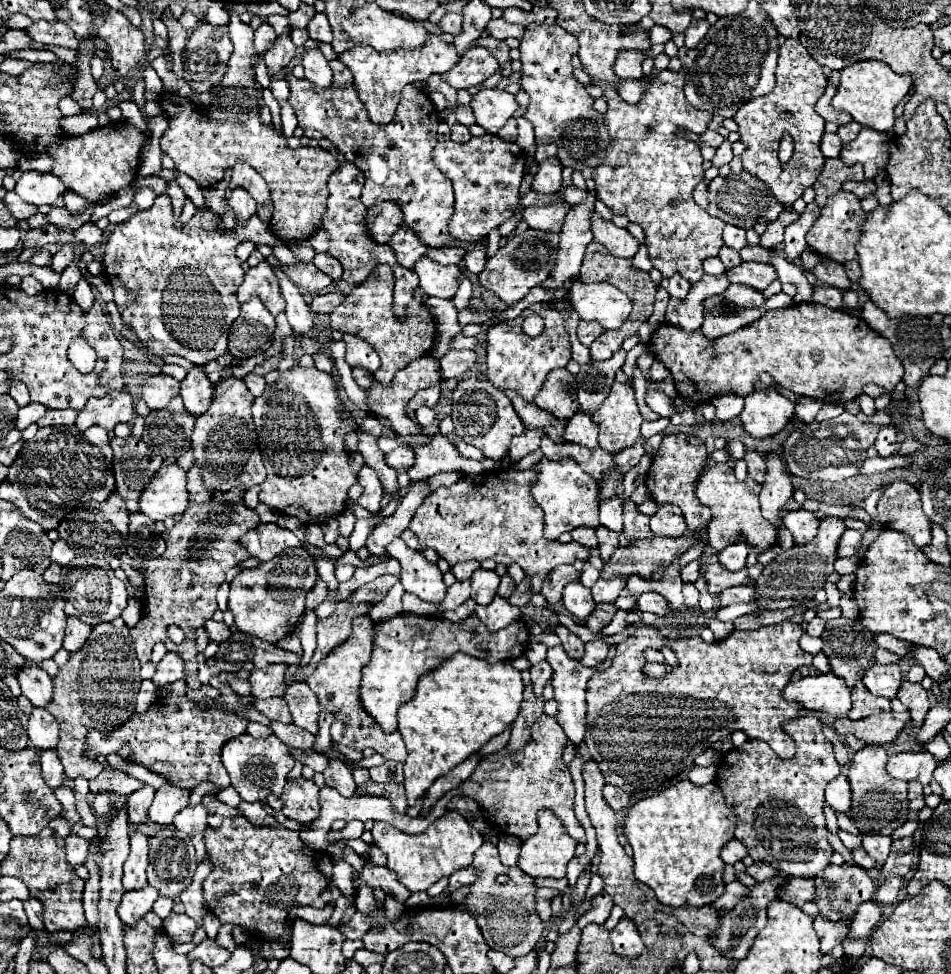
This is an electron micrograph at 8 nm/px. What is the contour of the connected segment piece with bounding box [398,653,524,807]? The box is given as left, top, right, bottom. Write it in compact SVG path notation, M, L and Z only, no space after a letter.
M454 653L450 659L444 659L442 665L420 677L414 699L398 709L398 731L408 749L404 787L410 807L438 777L474 755L516 719L522 691L520 671L516 671L510 661L490 665L466 653Z

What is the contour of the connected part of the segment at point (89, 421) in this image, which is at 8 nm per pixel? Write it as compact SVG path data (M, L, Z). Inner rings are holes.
M114 391L100 399L90 399L76 417L76 427L86 431L92 425L114 429L118 423L128 423L134 417L134 399L128 391Z

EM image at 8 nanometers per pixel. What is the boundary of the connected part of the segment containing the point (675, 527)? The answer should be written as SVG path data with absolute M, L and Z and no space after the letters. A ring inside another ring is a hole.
M674 505L658 507L656 515L650 519L650 529L658 537L682 537L686 531L686 521L682 521L682 513Z

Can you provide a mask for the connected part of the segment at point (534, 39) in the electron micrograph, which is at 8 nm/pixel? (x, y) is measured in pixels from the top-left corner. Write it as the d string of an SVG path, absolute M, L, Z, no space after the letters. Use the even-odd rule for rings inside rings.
M526 25L524 37L520 39L520 61L522 61L522 89L530 95L530 103L526 107L524 117L534 125L534 137L536 143L556 143L558 145L558 159L564 167L572 169L584 169L584 167L594 167L602 157L606 155L606 145L608 145L608 133L606 133L606 123L604 117L592 107L594 99L586 91L582 83L574 79L574 67L572 67L572 57L578 53L578 39L564 31L562 27L554 25Z

